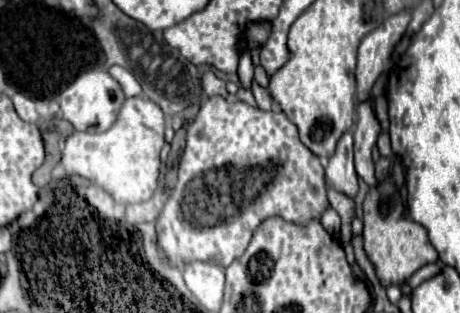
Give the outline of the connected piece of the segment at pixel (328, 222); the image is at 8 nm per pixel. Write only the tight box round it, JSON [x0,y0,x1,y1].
[320,208,340,234]

